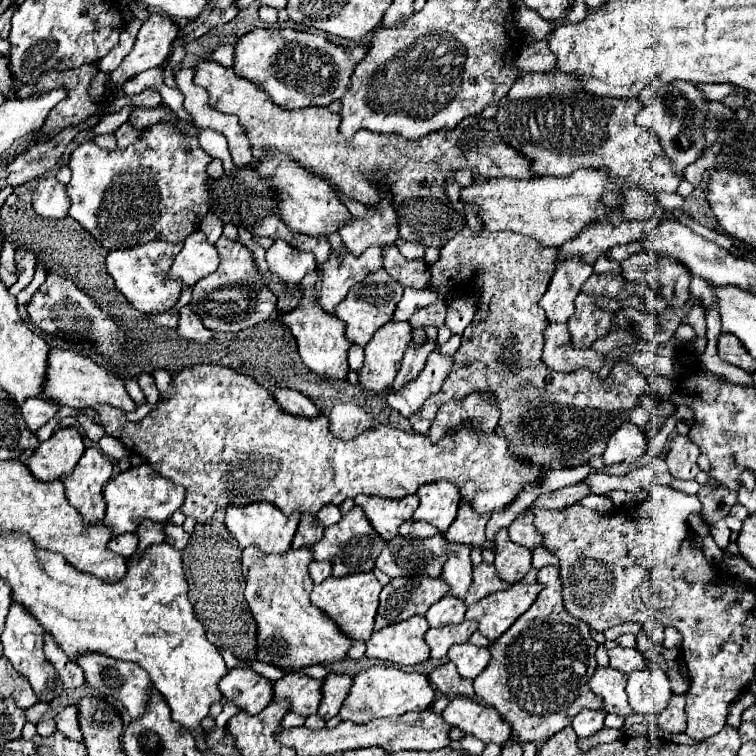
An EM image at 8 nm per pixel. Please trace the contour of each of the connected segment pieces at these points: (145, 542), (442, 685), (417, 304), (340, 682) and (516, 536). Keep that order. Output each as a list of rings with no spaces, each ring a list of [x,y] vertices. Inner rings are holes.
[[[146,520],[146,524],[142,524],[138,528],[138,538],[140,538],[140,544],[138,544],[138,550],[144,550],[152,544],[162,544],[166,534],[164,534],[164,522],[150,522]]]
[[[452,662],[434,668],[428,674],[428,680],[430,680],[432,688],[436,688],[444,696],[464,696],[464,698],[470,698],[470,700],[476,698],[474,688],[472,688],[472,680],[460,678]]]
[[[406,288],[404,290],[404,296],[394,312],[394,320],[410,320],[410,316],[414,312],[418,312],[420,308],[426,308],[430,304],[434,304],[438,298],[436,292],[420,292],[420,290],[414,290],[414,288]]]
[[[328,674],[322,684],[322,704],[318,710],[318,716],[324,720],[330,720],[332,716],[338,714],[344,698],[348,696],[352,686],[352,676],[350,674]]]
[[[526,510],[522,512],[516,522],[508,528],[510,532],[510,540],[528,548],[528,550],[534,550],[534,548],[540,548],[544,546],[544,538],[542,534],[534,528],[534,522],[532,522],[532,510]]]

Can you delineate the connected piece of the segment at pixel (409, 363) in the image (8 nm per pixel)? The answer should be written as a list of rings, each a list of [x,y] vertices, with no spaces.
[[[412,338],[406,352],[404,352],[404,358],[402,358],[402,364],[400,364],[400,370],[396,374],[396,380],[394,380],[392,388],[402,388],[404,384],[412,382],[420,374],[420,370],[424,368],[427,356],[432,352],[432,348],[436,348],[436,340],[434,342],[426,340],[424,344],[418,346]]]

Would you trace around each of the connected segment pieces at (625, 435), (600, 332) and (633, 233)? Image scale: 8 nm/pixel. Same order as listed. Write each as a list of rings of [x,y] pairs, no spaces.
[[[624,422],[606,442],[606,450],[602,454],[602,460],[606,466],[626,462],[636,462],[646,452],[646,438],[640,428],[636,428],[632,422]]]
[[[580,292],[576,296],[576,312],[568,320],[568,330],[572,336],[572,346],[588,348],[596,338],[602,338],[610,330],[610,322],[614,314],[602,312],[596,306],[596,296],[588,296]]]
[[[652,216],[648,220],[618,220],[618,222],[604,222],[596,220],[590,222],[584,232],[568,240],[564,248],[558,250],[558,258],[580,254],[588,264],[594,264],[600,254],[604,254],[608,248],[628,244],[628,242],[640,242],[656,224],[660,224],[660,216]]]

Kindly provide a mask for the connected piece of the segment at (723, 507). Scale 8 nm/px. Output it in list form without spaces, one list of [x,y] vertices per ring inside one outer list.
[[[706,488],[700,494],[700,502],[702,502],[702,514],[714,522],[720,518],[726,518],[730,508],[736,502],[736,492],[730,492],[726,488]]]

